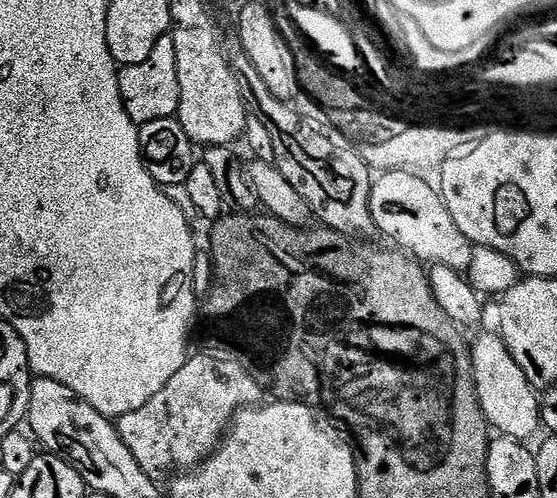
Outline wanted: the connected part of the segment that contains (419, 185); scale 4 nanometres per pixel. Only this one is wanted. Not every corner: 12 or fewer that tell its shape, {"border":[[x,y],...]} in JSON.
{"border":[[410,169],[374,181],[378,233],[422,263],[468,271],[474,245]]}

